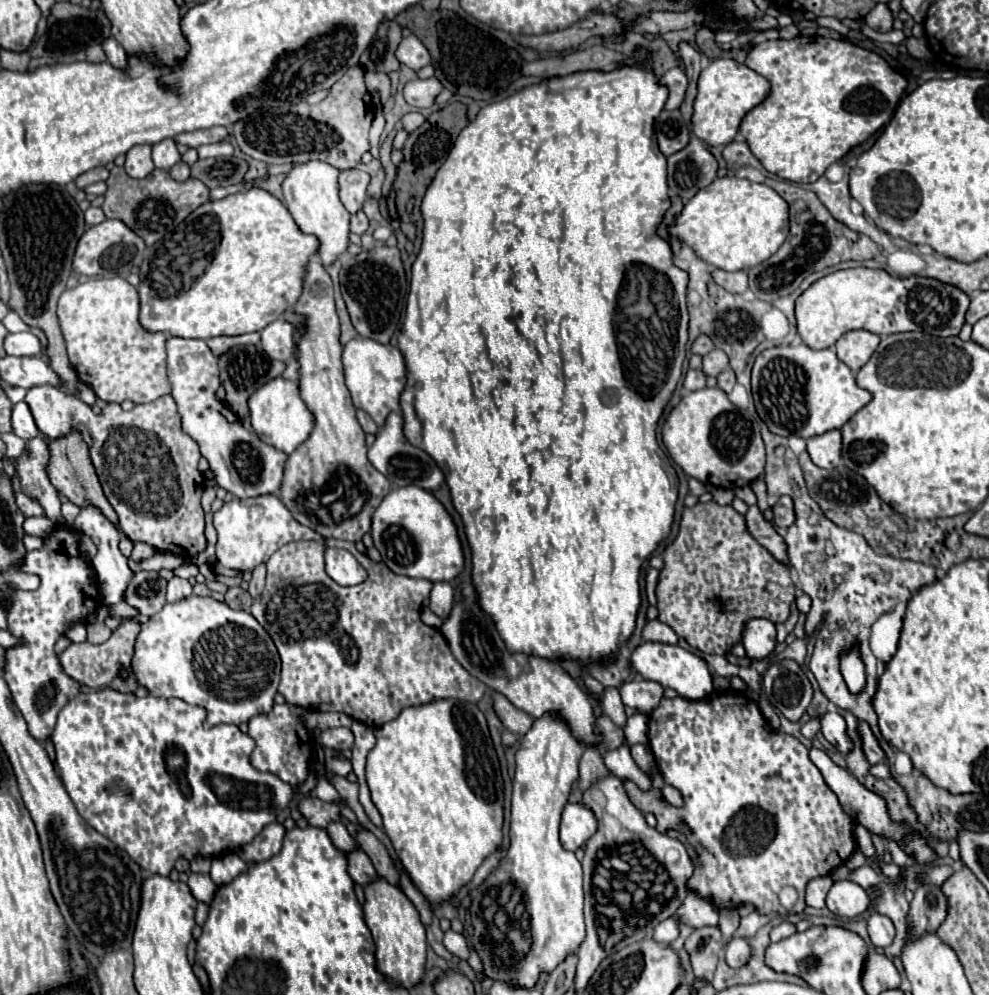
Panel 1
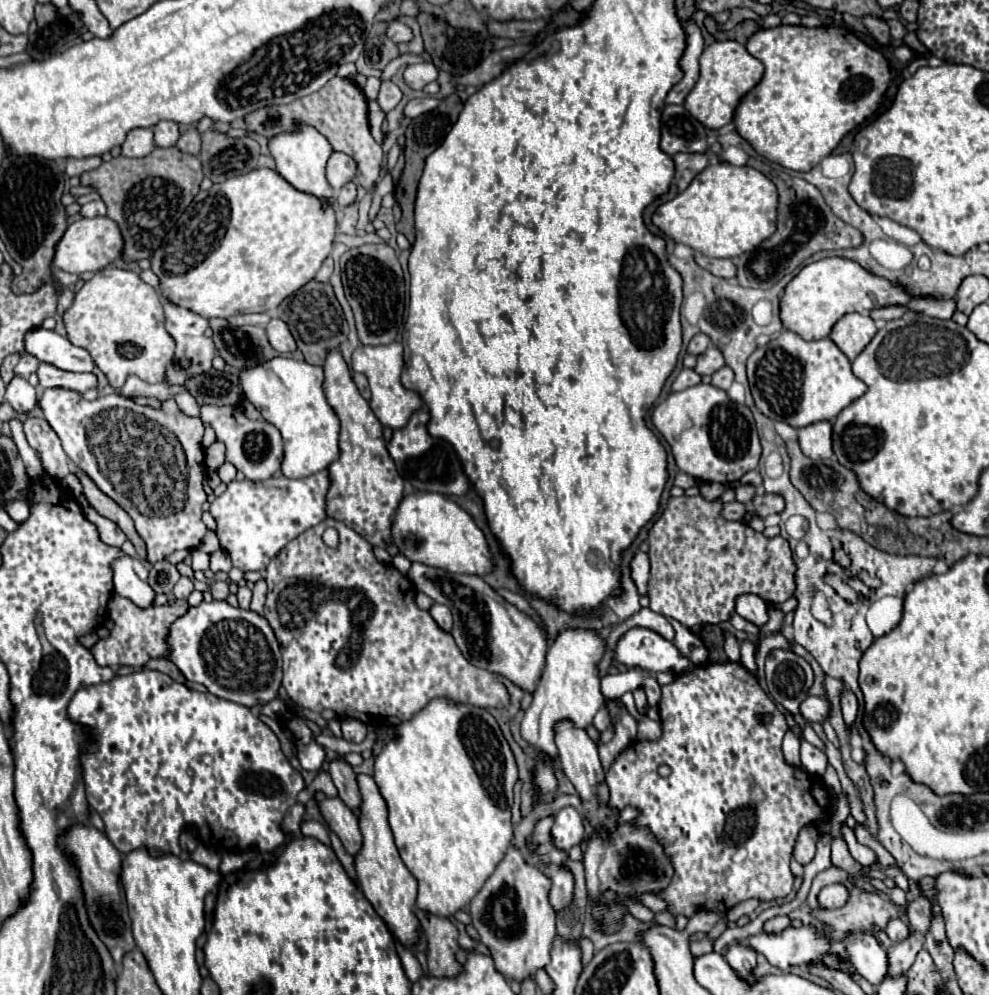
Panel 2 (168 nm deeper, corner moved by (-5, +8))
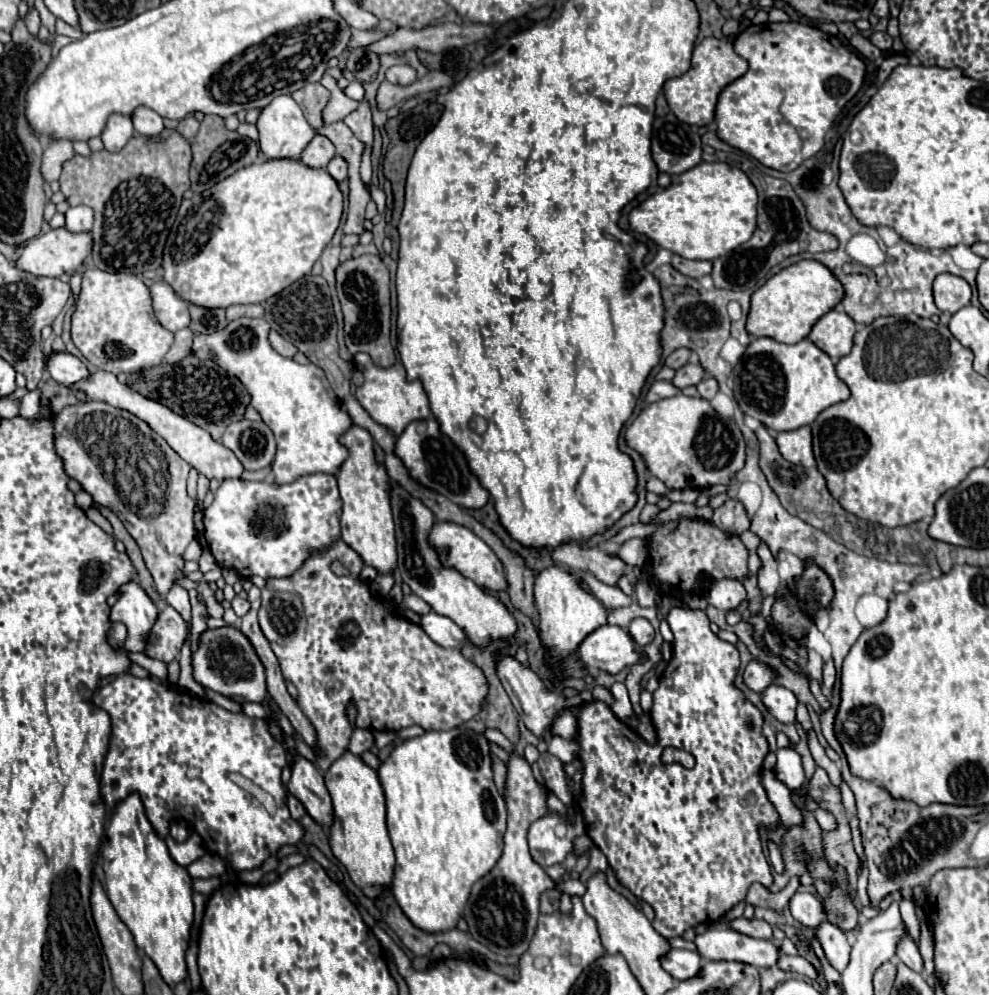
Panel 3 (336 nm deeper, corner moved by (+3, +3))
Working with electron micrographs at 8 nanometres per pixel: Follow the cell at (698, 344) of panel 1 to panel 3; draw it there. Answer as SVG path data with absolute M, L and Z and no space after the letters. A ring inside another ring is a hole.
M679 348L679 350L671 352L671 354L665 358L665 366L673 368L673 370L679 370L681 366L685 366L685 364L687 364L689 356L691 356L691 352L689 352L687 348Z

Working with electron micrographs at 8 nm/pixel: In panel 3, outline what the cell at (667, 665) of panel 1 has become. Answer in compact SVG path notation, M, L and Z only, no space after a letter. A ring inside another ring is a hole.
M611 624L593 630L593 634L589 634L585 642L581 642L577 654L589 668L605 670L609 674L617 674L619 670L643 658L637 652L637 644L629 636L629 632Z

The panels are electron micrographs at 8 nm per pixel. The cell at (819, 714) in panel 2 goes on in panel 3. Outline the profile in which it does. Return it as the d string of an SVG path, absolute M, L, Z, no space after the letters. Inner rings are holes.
M767 686L761 692L761 700L769 714L777 718L779 722L795 722L795 708L797 708L797 698L791 690L783 686Z

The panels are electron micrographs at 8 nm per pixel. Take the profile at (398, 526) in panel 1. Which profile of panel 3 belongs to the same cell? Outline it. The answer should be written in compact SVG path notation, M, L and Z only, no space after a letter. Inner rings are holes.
M435 522L431 534L429 534L429 542L431 546L441 554L441 560L445 566L453 566L457 568L465 578L477 582L477 586L491 590L491 592L501 592L507 590L507 578L505 578L505 568L501 564L501 560L495 556L495 552L477 536L473 534L469 528L453 524L453 522ZM443 548L449 548L449 554L443 554Z

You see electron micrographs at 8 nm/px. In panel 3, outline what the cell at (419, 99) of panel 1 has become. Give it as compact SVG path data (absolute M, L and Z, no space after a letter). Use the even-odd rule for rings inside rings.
M399 64L399 66L387 68L385 78L387 78L389 82L393 82L393 84L407 86L407 84L411 84L411 82L417 78L417 72L415 72L415 68L411 68L411 66L407 66L407 64Z

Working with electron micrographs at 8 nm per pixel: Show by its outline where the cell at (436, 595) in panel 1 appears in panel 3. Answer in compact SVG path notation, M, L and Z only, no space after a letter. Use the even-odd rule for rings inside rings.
M433 612L425 614L421 618L421 628L433 642L437 642L443 648L461 648L465 644L465 632L455 622L449 622L449 618L441 614Z

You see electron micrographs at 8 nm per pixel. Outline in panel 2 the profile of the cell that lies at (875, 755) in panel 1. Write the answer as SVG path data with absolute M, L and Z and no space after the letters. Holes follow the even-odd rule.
M845 689L843 697L841 697L841 709L843 709L845 723L847 723L849 731L853 733L855 731L855 719L857 719L857 713L859 713L859 703L857 703L857 697L849 689Z

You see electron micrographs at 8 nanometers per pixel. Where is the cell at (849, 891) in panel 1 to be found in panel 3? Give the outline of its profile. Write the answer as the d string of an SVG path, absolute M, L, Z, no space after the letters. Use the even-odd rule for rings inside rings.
M795 892L793 898L789 900L789 910L791 916L807 928L817 928L825 918L821 902L807 892Z

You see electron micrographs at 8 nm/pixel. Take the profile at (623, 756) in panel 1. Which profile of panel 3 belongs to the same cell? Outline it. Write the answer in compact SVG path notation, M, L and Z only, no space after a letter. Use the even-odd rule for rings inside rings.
M565 712L561 718L557 718L551 726L549 732L555 736L561 736L565 740L573 740L577 736L577 720L571 712Z

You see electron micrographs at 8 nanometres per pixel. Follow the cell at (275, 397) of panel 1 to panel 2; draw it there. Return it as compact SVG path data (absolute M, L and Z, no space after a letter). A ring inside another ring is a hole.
M275 357L265 365L241 375L245 399L251 401L263 419L275 425L283 435L285 457L281 463L281 473L289 479L301 479L323 471L339 457L339 419L329 407L321 383L321 367L313 367L305 361L295 361L289 357Z

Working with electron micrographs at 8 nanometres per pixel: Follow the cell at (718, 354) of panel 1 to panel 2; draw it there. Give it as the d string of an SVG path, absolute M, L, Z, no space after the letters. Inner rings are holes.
M709 345L709 349L697 357L695 371L697 371L699 375L713 375L713 373L715 373L717 369L721 369L723 365L725 365L723 353L721 353L715 345Z

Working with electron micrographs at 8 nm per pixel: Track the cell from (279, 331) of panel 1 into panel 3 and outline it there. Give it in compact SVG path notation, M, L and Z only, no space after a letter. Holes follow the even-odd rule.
M271 330L271 334L269 334L269 342L271 342L271 346L273 346L281 356L293 358L293 356L297 354L297 348L295 348L291 342L287 342L281 334L277 334L275 330Z

